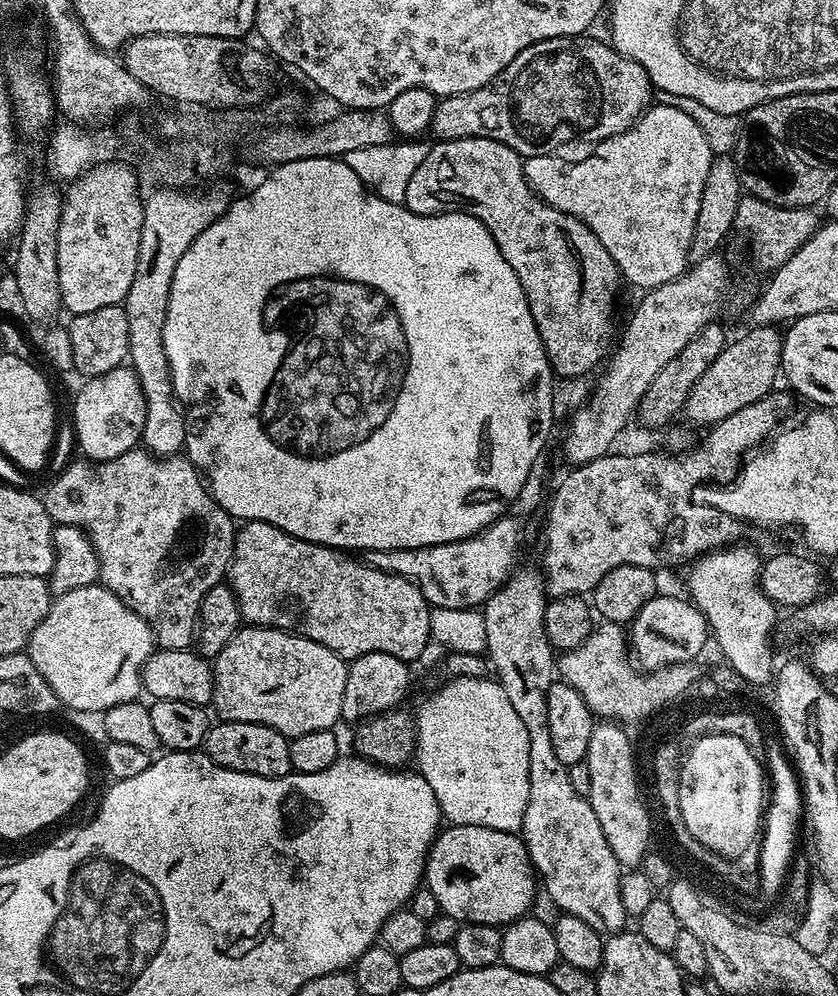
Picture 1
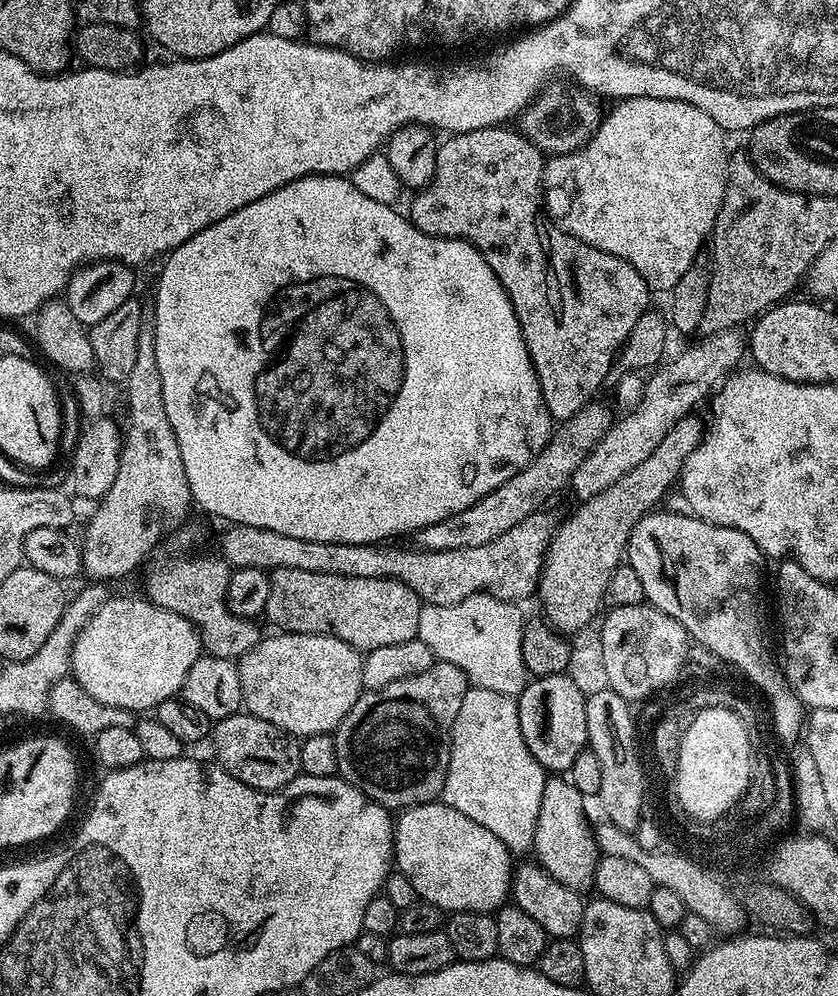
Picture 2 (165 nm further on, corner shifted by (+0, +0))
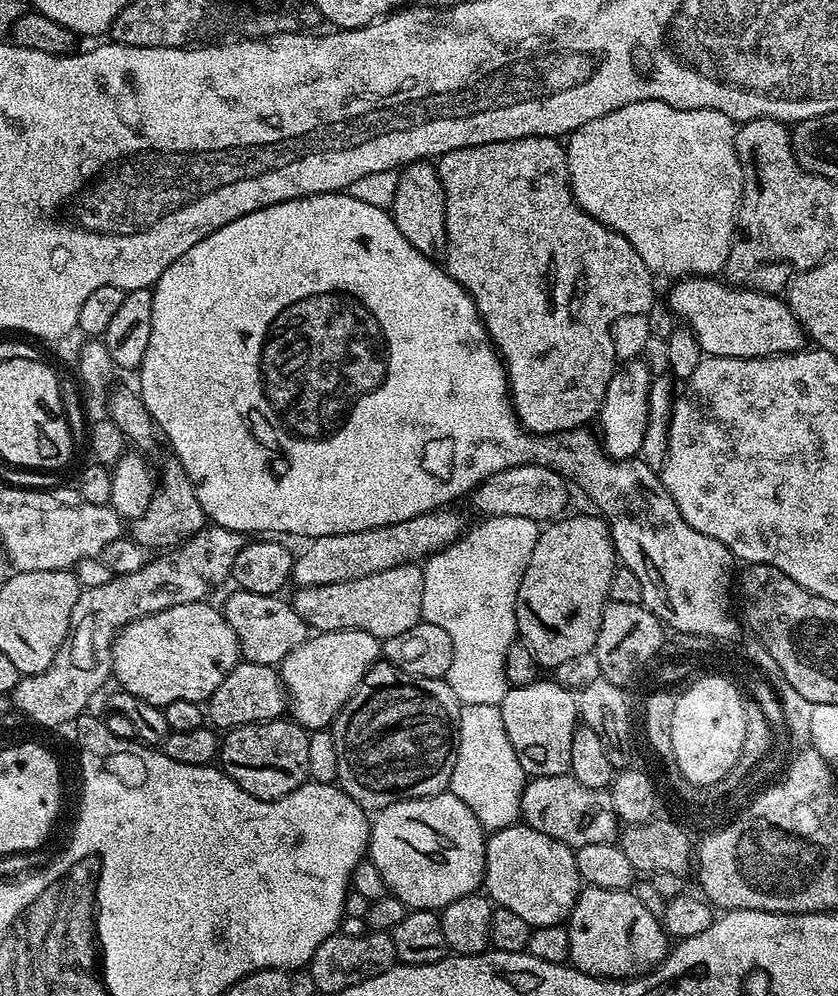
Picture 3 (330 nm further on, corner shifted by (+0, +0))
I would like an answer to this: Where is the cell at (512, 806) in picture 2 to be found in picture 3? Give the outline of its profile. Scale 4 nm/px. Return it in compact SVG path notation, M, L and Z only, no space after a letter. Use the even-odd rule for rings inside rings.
M466 704L461 707L458 722L458 738L456 739L456 761L450 791L470 810L474 810L474 818L486 830L509 828L520 820L520 795L524 793L526 773L522 762L518 762L518 754L514 754L514 746L510 746L510 738L506 738L506 725L502 723L499 704L490 706L474 706Z

